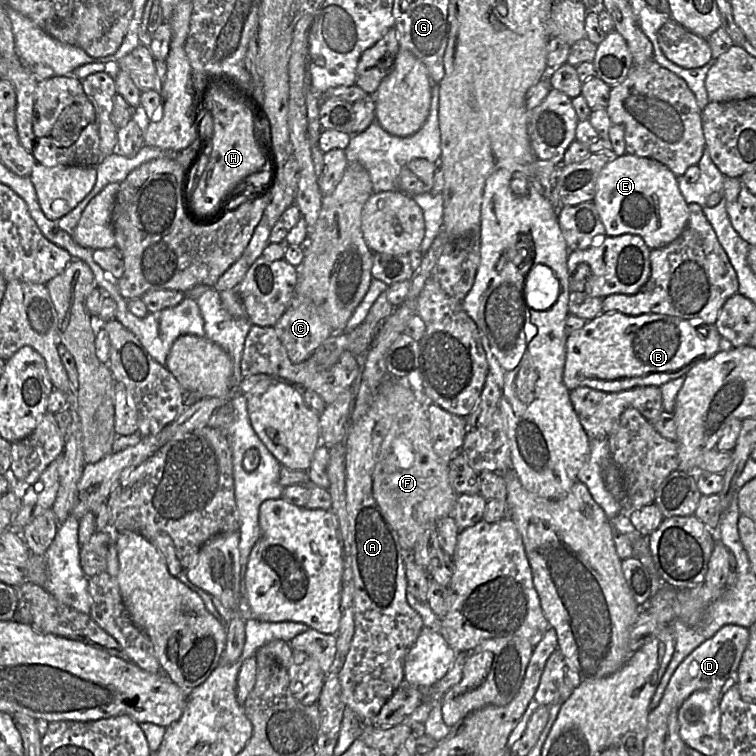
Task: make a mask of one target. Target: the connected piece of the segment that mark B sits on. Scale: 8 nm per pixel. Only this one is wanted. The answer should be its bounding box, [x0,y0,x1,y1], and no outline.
[563,312,721,392]

